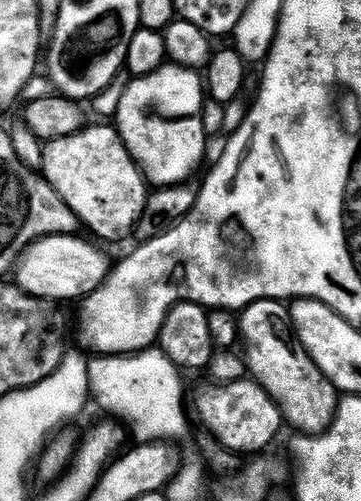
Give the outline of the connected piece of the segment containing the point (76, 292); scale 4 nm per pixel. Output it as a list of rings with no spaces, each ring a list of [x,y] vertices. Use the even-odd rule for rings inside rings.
[[[55,234],[52,238],[33,242],[16,263],[16,285],[33,298],[51,300],[82,300],[96,288],[100,288],[112,269],[111,263],[106,263],[105,256],[93,246],[93,241],[85,242],[78,237]]]

